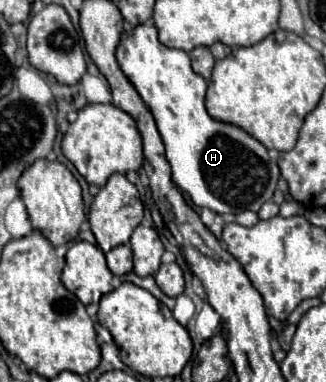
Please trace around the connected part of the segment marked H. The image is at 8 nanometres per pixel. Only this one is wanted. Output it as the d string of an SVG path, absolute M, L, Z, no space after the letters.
M143 23L123 35L123 39L117 47L117 63L155 117L157 129L165 143L165 155L171 165L175 185L181 191L185 191L197 207L211 209L219 215L239 215L243 211L257 213L263 203L271 201L273 191L279 181L277 163L269 157L267 149L257 139L253 139L249 133L245 133L243 129L239 129L235 125L221 123L221 121L215 121L213 117L209 117L209 113L205 109L207 83L201 75L193 73L191 59L185 51L169 49L169 47L161 45L157 39L155 25Z

